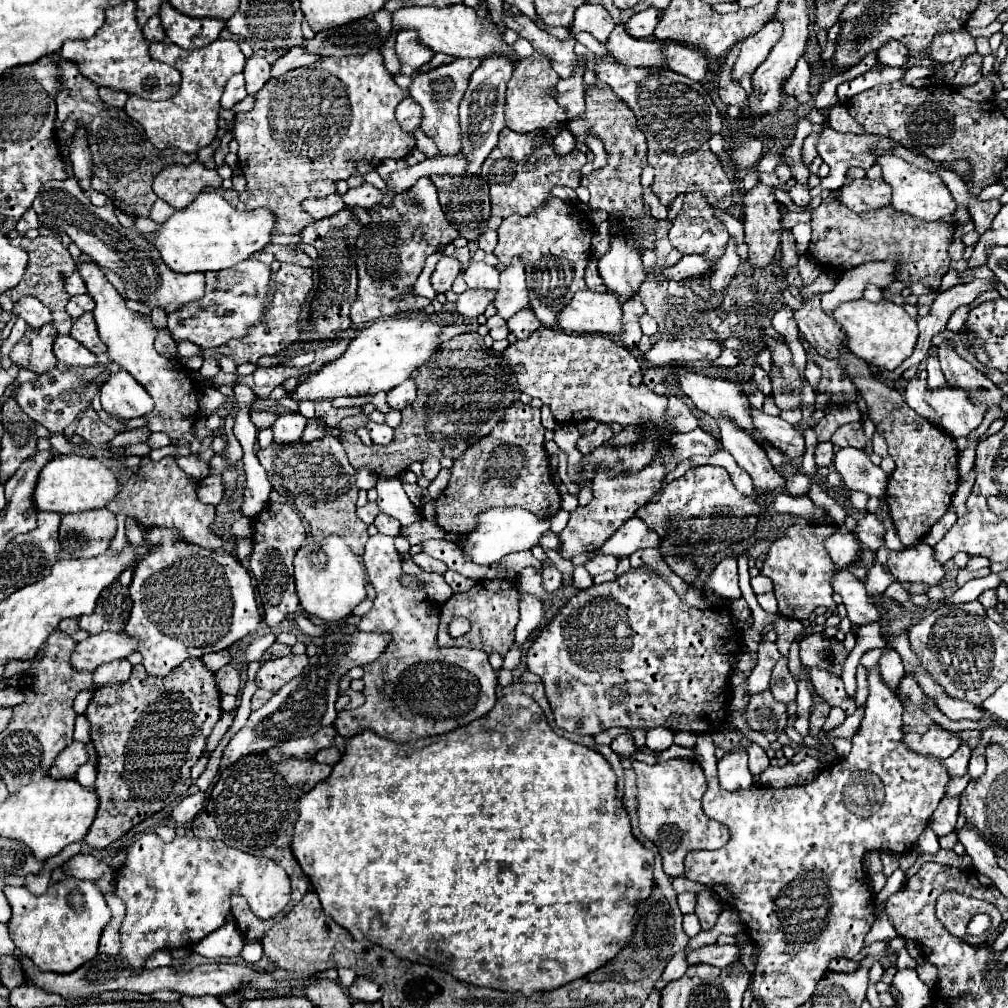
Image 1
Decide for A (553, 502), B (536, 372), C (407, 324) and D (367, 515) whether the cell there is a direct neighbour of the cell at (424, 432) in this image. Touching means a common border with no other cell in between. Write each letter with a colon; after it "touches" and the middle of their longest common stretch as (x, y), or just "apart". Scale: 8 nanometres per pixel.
A: touches (488, 433)
B: touches (510, 373)
C: touches (426, 361)
D: apart

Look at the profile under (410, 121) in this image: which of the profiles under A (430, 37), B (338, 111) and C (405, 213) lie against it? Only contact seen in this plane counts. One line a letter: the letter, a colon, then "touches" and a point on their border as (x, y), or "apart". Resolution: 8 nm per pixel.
A: apart
B: touches (397, 118)
C: apart

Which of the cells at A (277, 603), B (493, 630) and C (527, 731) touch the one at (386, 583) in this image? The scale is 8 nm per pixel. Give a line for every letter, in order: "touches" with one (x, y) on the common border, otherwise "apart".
A: apart
B: touches (455, 646)
C: touches (380, 736)

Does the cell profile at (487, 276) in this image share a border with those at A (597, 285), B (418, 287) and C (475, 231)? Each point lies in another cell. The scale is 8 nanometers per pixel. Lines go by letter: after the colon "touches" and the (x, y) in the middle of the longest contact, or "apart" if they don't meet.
A: apart
B: apart
C: apart

